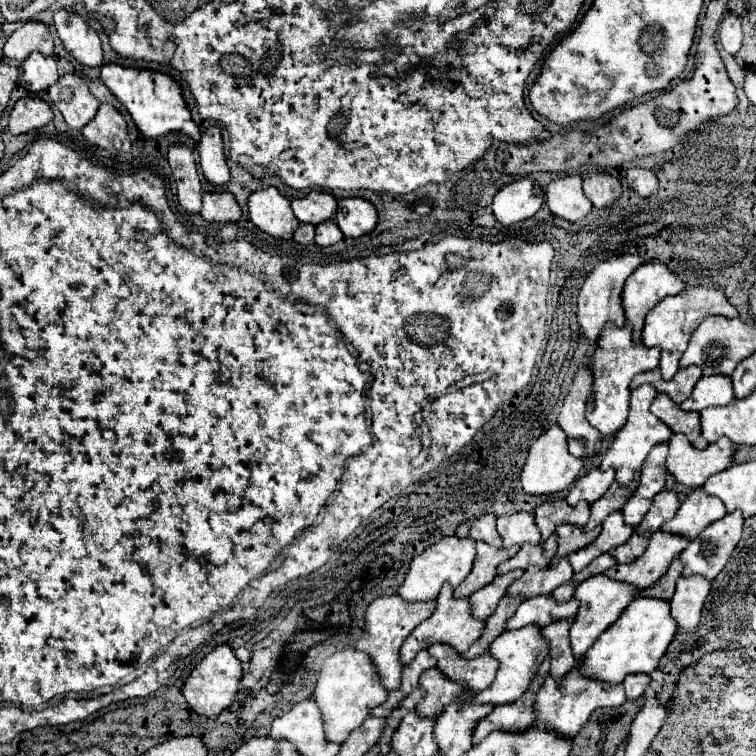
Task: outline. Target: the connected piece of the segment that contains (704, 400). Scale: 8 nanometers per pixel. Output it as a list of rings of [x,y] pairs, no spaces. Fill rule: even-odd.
[[[711,375],[711,377],[701,377],[689,395],[681,403],[685,411],[703,411],[707,407],[719,407],[727,405],[733,401],[733,387],[731,387],[731,377],[727,375]]]

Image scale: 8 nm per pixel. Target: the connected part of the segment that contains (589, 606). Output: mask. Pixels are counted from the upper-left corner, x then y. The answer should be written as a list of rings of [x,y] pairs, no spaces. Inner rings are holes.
[[[595,575],[589,577],[587,581],[579,583],[575,597],[579,599],[579,613],[575,623],[571,625],[571,647],[575,657],[583,657],[587,653],[587,649],[597,641],[597,637],[613,623],[621,617],[621,613],[627,609],[627,605],[633,601],[635,597],[635,587],[631,583],[621,583],[615,579],[609,579],[607,575]]]

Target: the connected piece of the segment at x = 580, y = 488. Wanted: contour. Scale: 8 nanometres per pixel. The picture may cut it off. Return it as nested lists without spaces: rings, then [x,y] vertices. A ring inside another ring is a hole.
[[[591,469],[587,475],[579,477],[577,483],[573,483],[573,487],[567,493],[567,501],[569,501],[569,505],[575,505],[577,501],[593,503],[609,489],[609,485],[613,481],[615,481],[613,469],[607,469],[607,471]]]

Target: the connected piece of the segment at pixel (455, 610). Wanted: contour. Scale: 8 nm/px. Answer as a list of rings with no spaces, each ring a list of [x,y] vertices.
[[[445,583],[445,587],[441,589],[441,593],[437,597],[437,609],[435,609],[435,613],[429,619],[425,619],[415,631],[411,631],[411,635],[405,639],[405,643],[401,647],[401,661],[403,661],[403,665],[409,665],[413,661],[413,657],[421,649],[427,649],[435,641],[449,643],[459,653],[465,653],[469,649],[469,645],[475,639],[481,637],[483,627],[485,627],[485,621],[479,621],[479,619],[475,619],[471,615],[471,603],[469,603],[469,599],[455,599],[453,597],[453,589],[449,587],[449,583]]]

